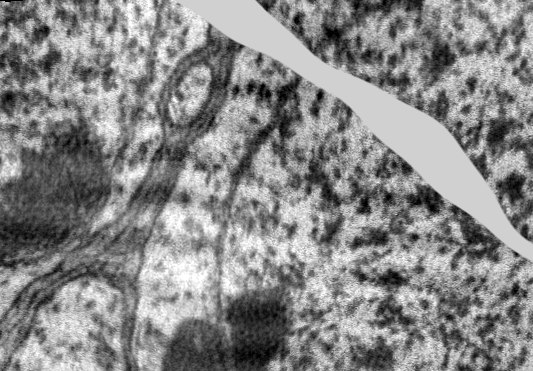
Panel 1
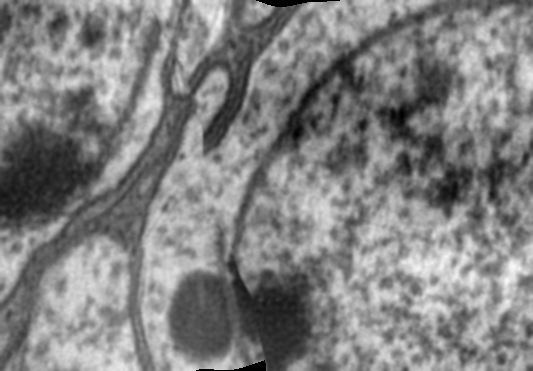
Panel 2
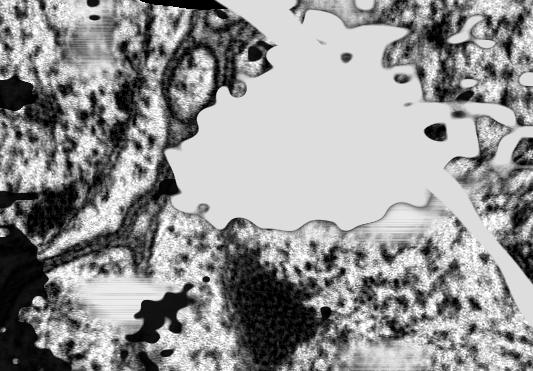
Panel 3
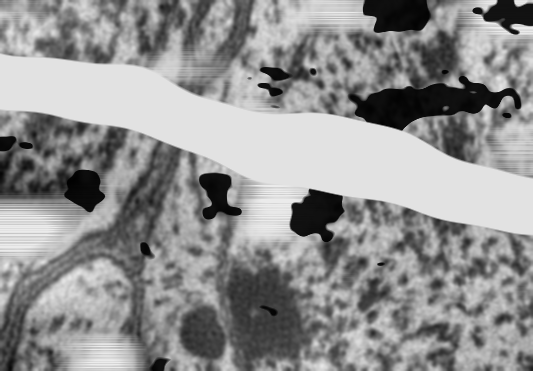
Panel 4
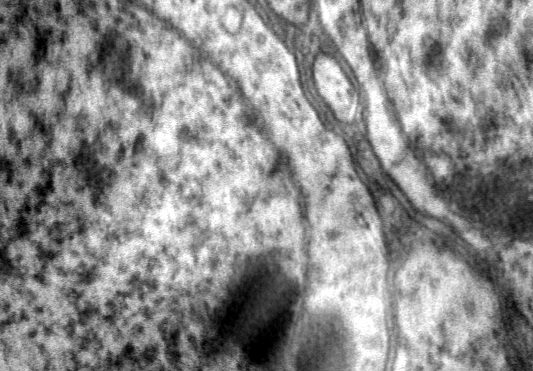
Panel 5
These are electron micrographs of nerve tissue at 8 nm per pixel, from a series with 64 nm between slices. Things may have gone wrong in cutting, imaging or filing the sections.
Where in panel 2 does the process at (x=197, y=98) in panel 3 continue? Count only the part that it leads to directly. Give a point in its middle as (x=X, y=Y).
(x=209, y=98)

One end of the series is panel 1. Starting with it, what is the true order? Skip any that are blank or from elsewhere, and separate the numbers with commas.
1, 2, 5, 4, 3

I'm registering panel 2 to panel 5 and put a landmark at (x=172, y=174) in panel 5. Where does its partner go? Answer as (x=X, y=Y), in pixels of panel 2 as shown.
(x=370, y=196)

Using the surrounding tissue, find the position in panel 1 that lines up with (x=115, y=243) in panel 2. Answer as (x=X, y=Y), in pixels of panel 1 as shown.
(x=111, y=278)

